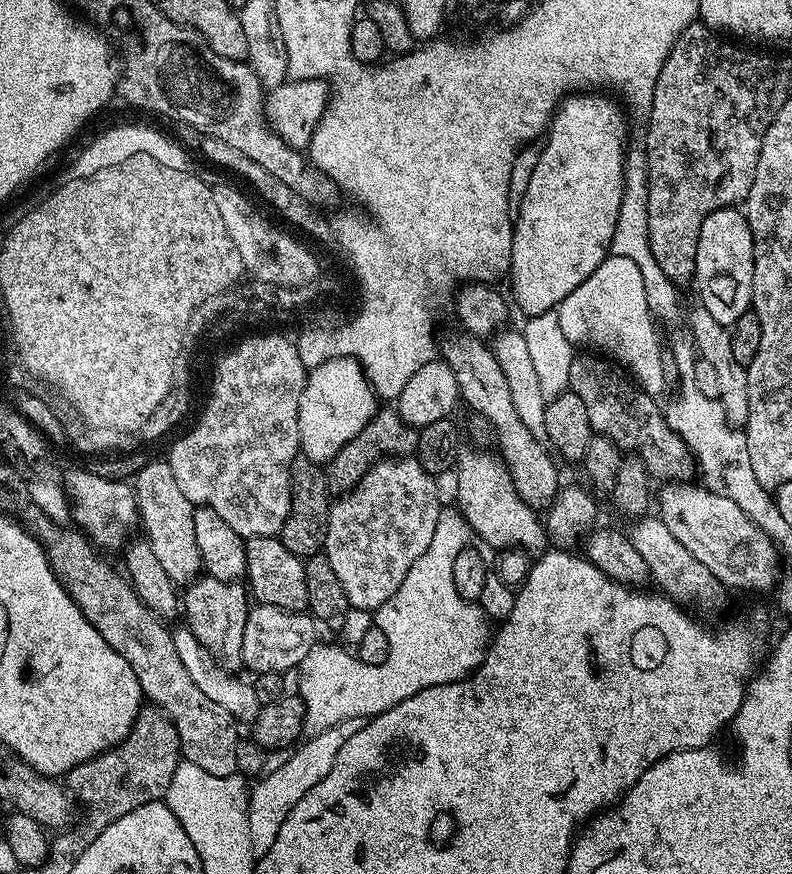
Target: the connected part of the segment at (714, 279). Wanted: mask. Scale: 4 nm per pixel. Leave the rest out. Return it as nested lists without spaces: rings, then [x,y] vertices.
[[[739,207],[719,208],[706,218],[706,222],[702,222],[702,234],[698,234],[695,279],[698,284],[700,280],[699,303],[710,310],[719,324],[731,326],[752,308],[754,249],[749,217]]]

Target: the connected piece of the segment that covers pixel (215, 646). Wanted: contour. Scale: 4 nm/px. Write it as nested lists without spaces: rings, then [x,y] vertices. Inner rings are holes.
[[[204,574],[188,584],[182,592],[182,616],[186,627],[208,651],[210,658],[231,674],[241,671],[242,630],[246,630],[246,618],[250,607],[250,592],[243,583],[234,580],[219,580]]]

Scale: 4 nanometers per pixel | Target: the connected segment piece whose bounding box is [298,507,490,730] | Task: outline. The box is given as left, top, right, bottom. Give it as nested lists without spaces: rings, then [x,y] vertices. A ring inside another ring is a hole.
[[[445,507],[438,518],[438,526],[434,526],[434,538],[430,538],[430,546],[414,566],[410,566],[410,574],[406,574],[404,584],[398,586],[394,598],[390,598],[375,613],[374,620],[388,639],[389,654],[381,665],[372,667],[355,666],[347,668],[340,664],[336,672],[332,672],[332,648],[324,642],[317,642],[302,658],[298,669],[300,688],[298,694],[304,700],[304,726],[308,730],[323,730],[338,726],[338,722],[346,722],[354,718],[371,718],[381,716],[406,698],[426,690],[429,684],[452,684],[472,675],[480,667],[490,643],[490,632],[479,628],[480,612],[468,604],[460,604],[460,596],[452,588],[452,576],[448,576],[448,556],[454,546],[454,538],[458,534],[469,531],[467,520],[455,507]]]

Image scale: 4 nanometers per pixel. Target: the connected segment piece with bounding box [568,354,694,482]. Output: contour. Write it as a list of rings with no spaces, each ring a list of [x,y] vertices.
[[[580,354],[575,357],[570,366],[569,389],[578,398],[582,398],[586,406],[586,418],[590,422],[593,433],[612,440],[621,450],[634,450],[635,455],[640,456],[648,475],[653,481],[658,482],[688,482],[693,479],[694,455],[688,448],[687,442],[672,428],[671,423],[660,413],[657,401],[639,387],[633,386],[627,379],[619,376],[619,371],[611,372],[608,369],[609,361],[596,354]]]

